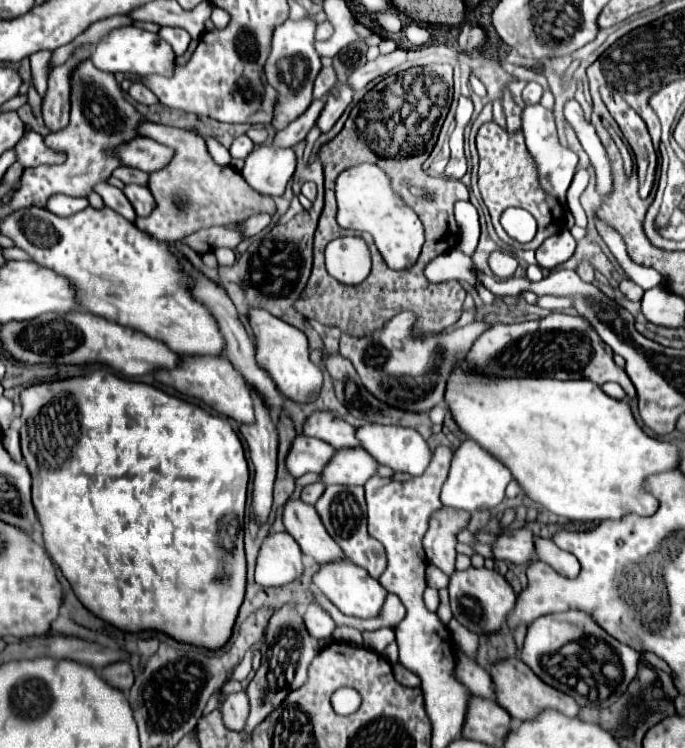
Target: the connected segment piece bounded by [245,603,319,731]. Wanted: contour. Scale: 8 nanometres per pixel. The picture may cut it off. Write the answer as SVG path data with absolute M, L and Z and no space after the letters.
M287 603L279 611L275 611L269 625L265 627L259 651L261 651L261 667L257 669L253 681L247 687L247 695L251 701L251 713L249 713L245 731L251 731L257 723L261 723L261 719L265 719L269 711L273 711L273 707L279 707L289 691L305 683L307 667L319 651L319 639L309 635L303 623L303 617L297 611L297 605Z

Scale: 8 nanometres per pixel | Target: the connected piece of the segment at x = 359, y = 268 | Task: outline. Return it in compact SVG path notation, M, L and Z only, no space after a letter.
M341 237L327 245L325 265L335 279L343 283L361 283L369 275L371 255L361 237Z

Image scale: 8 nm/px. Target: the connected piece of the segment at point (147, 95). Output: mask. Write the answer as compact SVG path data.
M133 83L133 87L129 89L129 95L131 95L131 99L133 101L137 101L137 103L143 103L143 105L155 105L155 103L159 103L157 99L155 99L155 95L145 87L145 85L141 85L141 83Z

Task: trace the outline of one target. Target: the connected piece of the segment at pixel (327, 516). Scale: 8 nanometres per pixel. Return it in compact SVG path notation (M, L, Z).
M329 485L321 499L315 505L325 529L329 535L339 543L339 547L345 551L347 559L351 559L355 565L365 567L369 575L378 579L385 569L385 551L377 539L373 539L367 533L367 507L363 497L363 487L337 487Z

